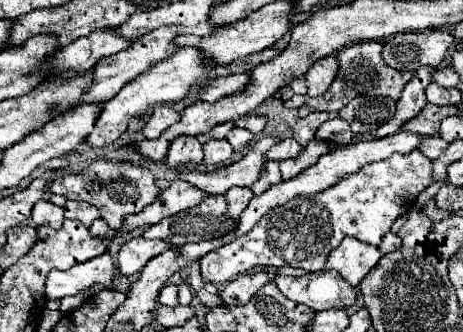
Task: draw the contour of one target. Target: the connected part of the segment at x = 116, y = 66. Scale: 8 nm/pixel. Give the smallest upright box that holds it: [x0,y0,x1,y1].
[79,26,179,104]

